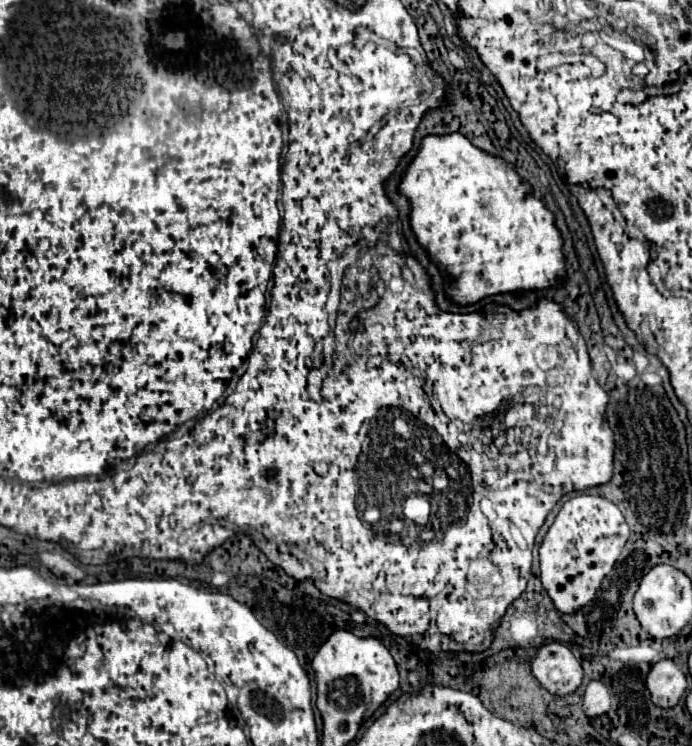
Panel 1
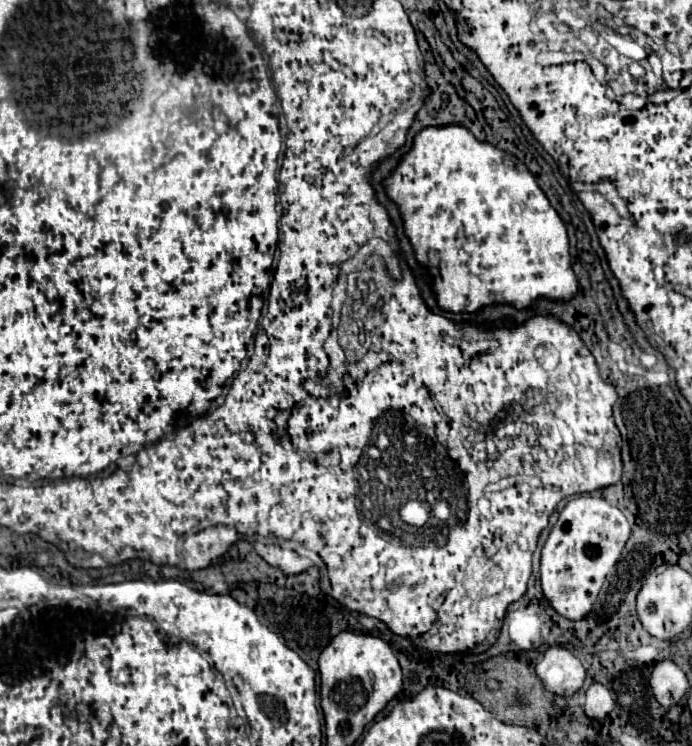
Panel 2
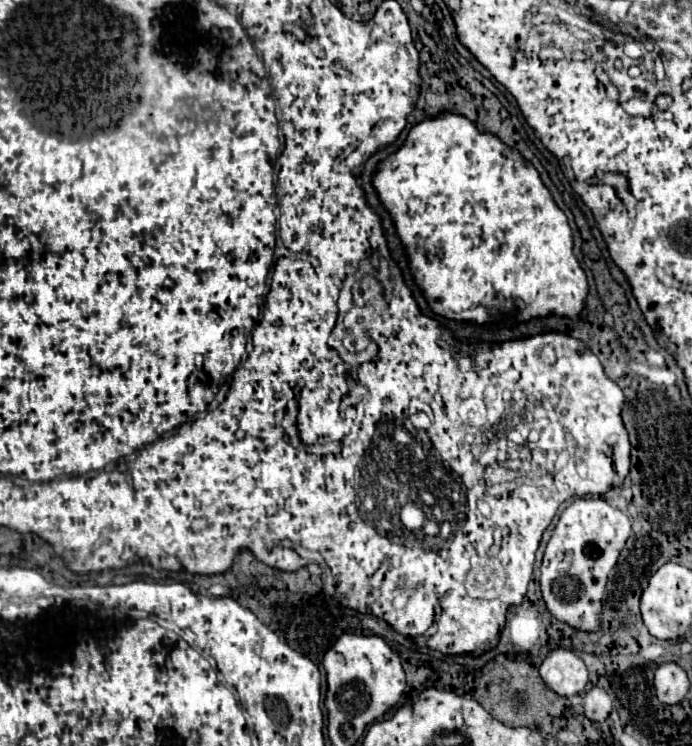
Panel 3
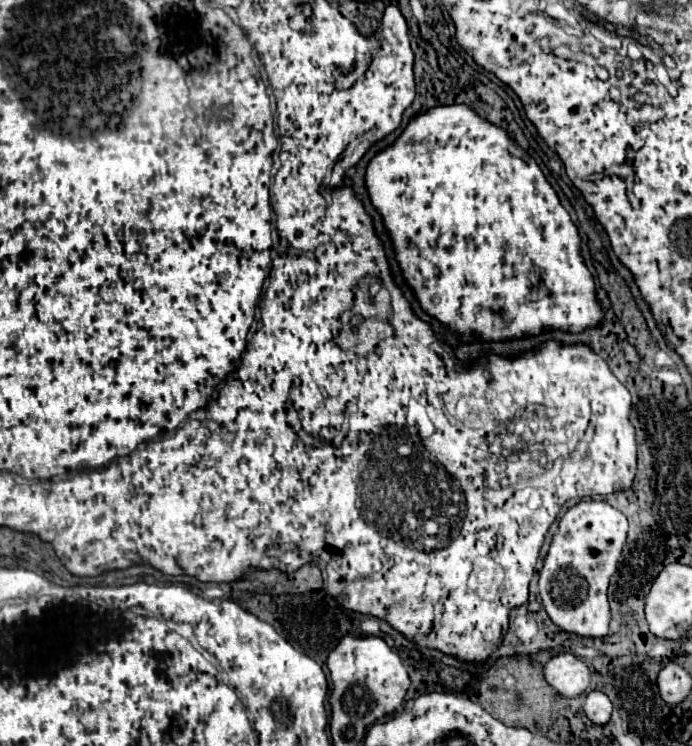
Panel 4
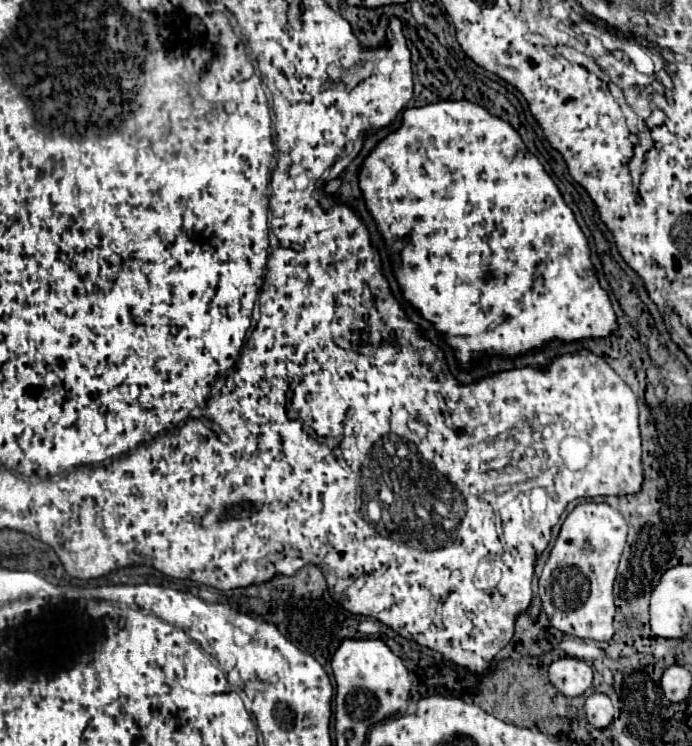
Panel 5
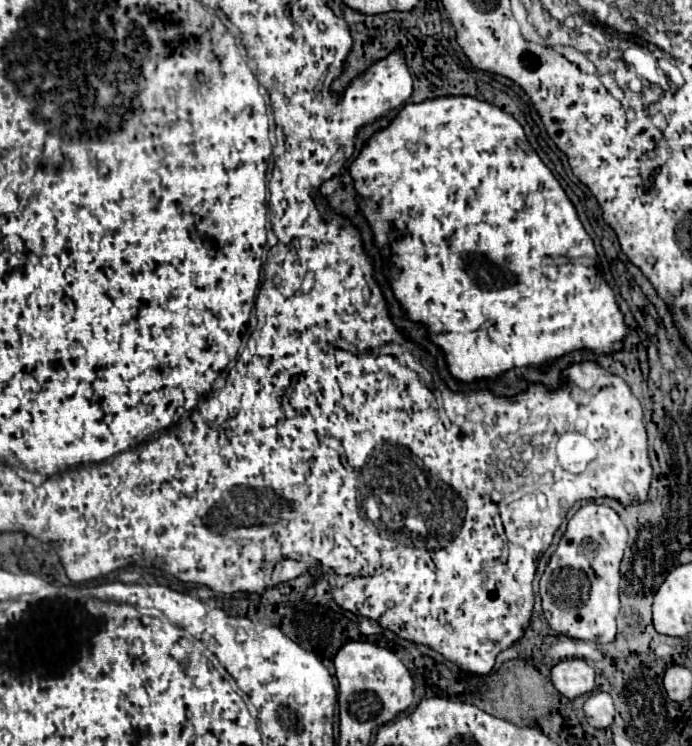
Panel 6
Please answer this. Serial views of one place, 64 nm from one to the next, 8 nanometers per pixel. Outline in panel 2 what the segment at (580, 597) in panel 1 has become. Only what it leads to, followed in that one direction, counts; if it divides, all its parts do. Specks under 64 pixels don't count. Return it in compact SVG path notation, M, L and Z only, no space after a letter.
M578 496L566 504L560 512L558 522L554 524L544 548L542 548L542 566L540 566L540 584L550 606L568 620L582 620L592 612L592 606L598 598L598 592L606 580L606 574L618 562L626 540L630 538L630 524L626 516L602 496Z

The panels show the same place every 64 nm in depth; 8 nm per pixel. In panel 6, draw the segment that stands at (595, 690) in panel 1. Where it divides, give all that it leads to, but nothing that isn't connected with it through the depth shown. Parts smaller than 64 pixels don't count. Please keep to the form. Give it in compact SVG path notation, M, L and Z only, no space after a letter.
M594 692L584 702L584 714L594 728L606 728L614 720L614 702L608 692Z

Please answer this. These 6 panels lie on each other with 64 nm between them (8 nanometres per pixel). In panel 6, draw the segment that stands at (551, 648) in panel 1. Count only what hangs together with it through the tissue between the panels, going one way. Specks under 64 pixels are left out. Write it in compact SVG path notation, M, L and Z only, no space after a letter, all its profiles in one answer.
M568 658L552 668L552 684L566 698L578 698L592 692L596 684L596 672L582 658Z

